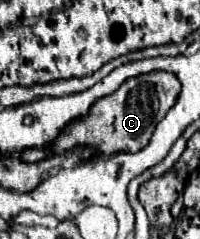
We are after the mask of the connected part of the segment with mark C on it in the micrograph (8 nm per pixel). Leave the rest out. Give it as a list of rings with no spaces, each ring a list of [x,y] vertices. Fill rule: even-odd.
[[[152,71],[152,73],[132,77],[124,81],[112,95],[100,97],[90,107],[90,113],[70,121],[66,129],[54,139],[52,147],[22,151],[22,161],[36,163],[50,155],[60,155],[78,147],[92,147],[96,153],[102,153],[102,155],[136,153],[150,143],[150,137],[156,125],[164,119],[168,109],[176,103],[178,95],[180,95],[180,81],[172,73]]]

